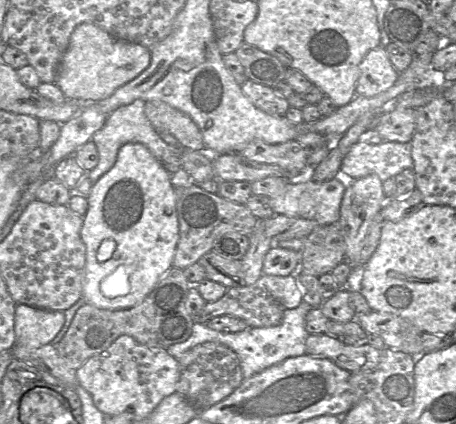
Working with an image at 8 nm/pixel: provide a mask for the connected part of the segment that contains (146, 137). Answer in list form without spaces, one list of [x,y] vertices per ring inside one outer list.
[[[137,99],[128,105],[120,106],[107,115],[103,127],[93,134],[91,140],[95,143],[99,154],[98,164],[86,174],[93,184],[114,166],[120,147],[126,143],[141,143],[145,145],[159,161],[166,161],[174,154],[172,153],[173,148],[161,139],[146,117],[145,101],[141,99]]]

